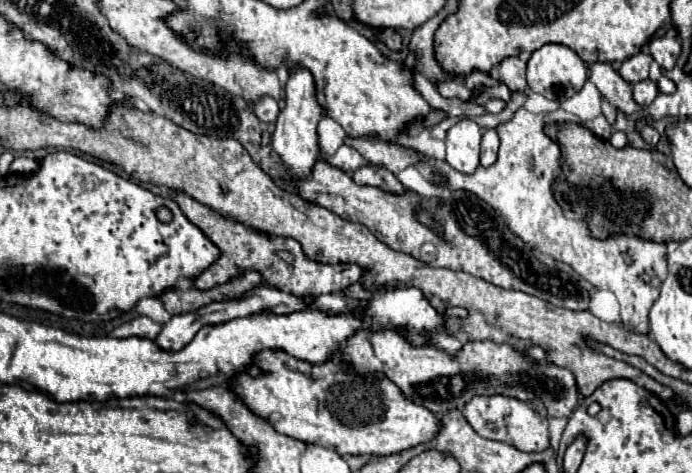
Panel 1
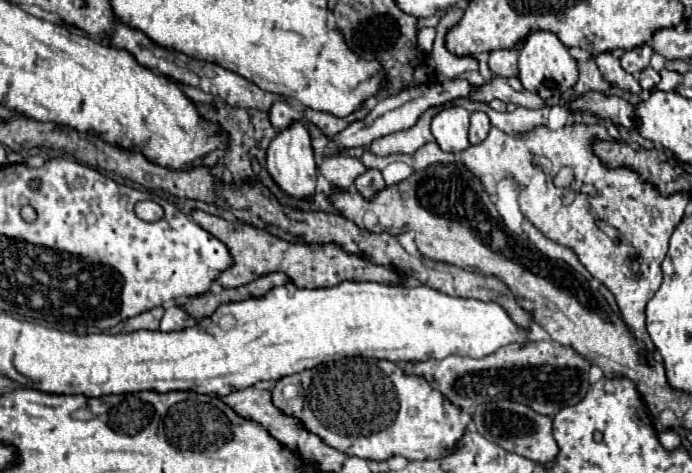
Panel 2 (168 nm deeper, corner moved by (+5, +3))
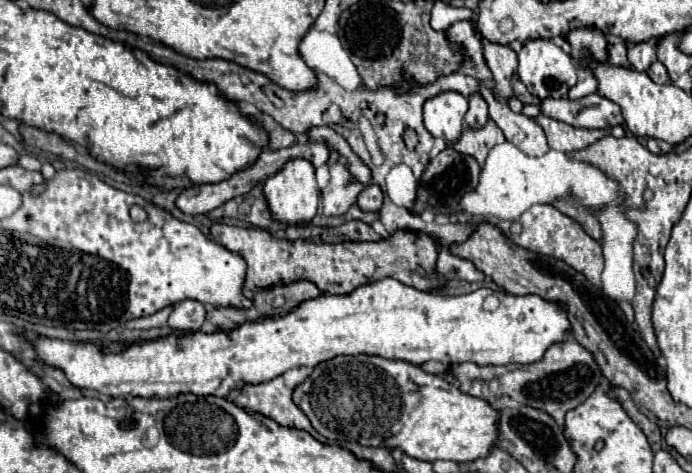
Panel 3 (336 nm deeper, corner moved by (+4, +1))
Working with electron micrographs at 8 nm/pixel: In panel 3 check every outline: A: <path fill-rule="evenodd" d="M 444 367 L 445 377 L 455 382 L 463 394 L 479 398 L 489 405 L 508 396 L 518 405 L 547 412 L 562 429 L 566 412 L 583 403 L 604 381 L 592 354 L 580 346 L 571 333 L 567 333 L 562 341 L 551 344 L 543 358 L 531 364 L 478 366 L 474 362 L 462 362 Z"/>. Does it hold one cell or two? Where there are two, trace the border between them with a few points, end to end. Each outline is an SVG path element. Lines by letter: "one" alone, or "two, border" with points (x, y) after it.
A: one

